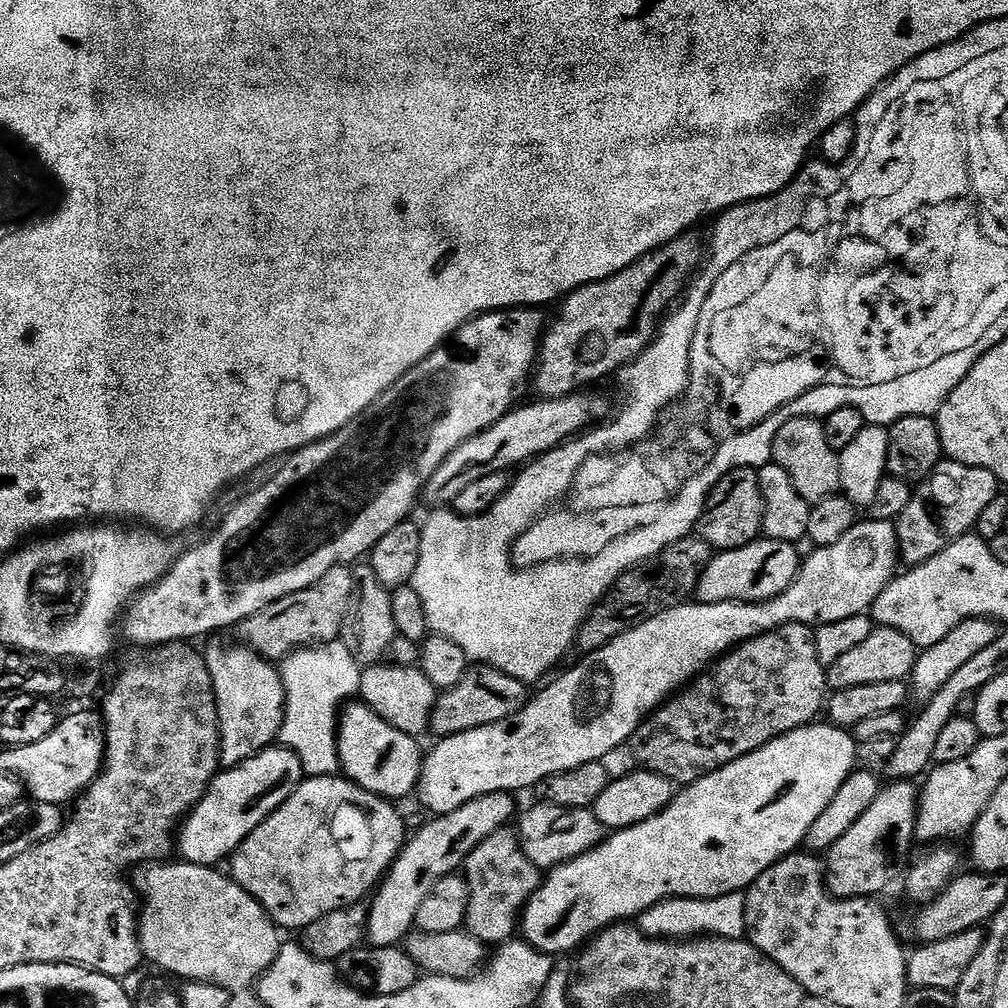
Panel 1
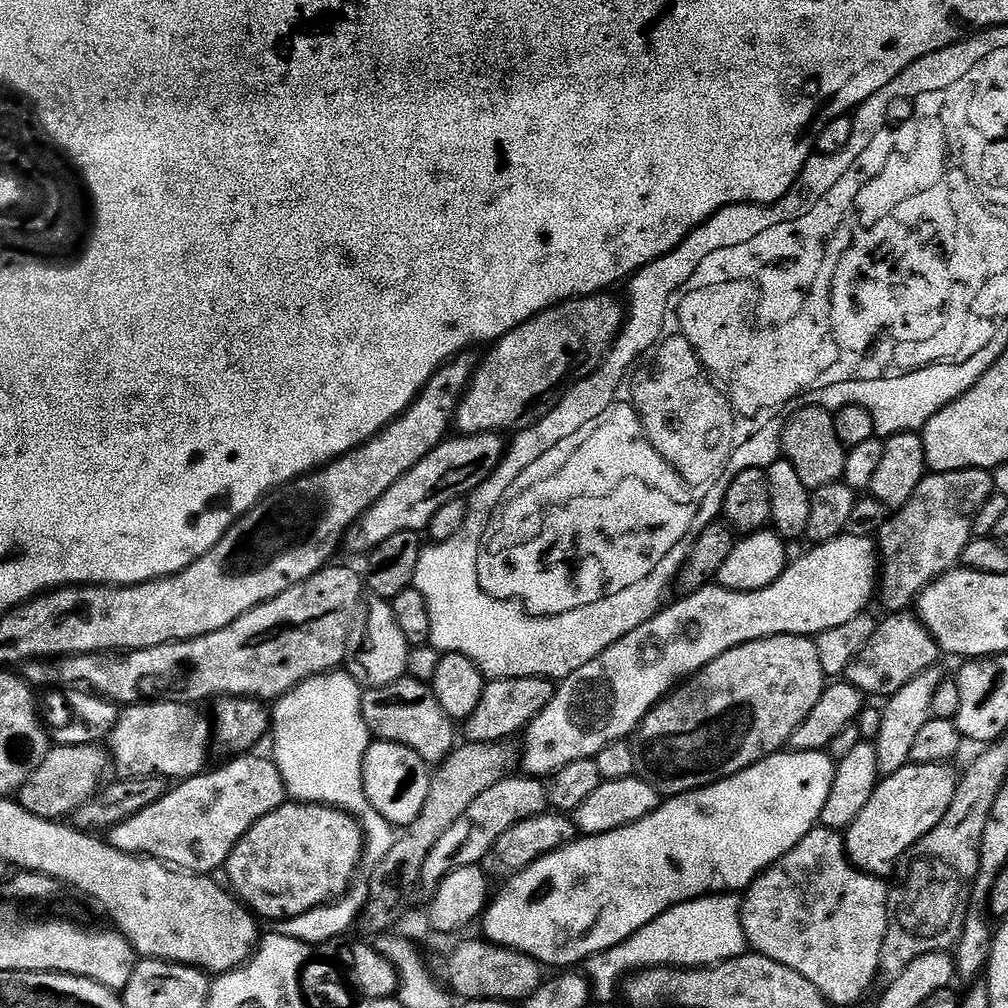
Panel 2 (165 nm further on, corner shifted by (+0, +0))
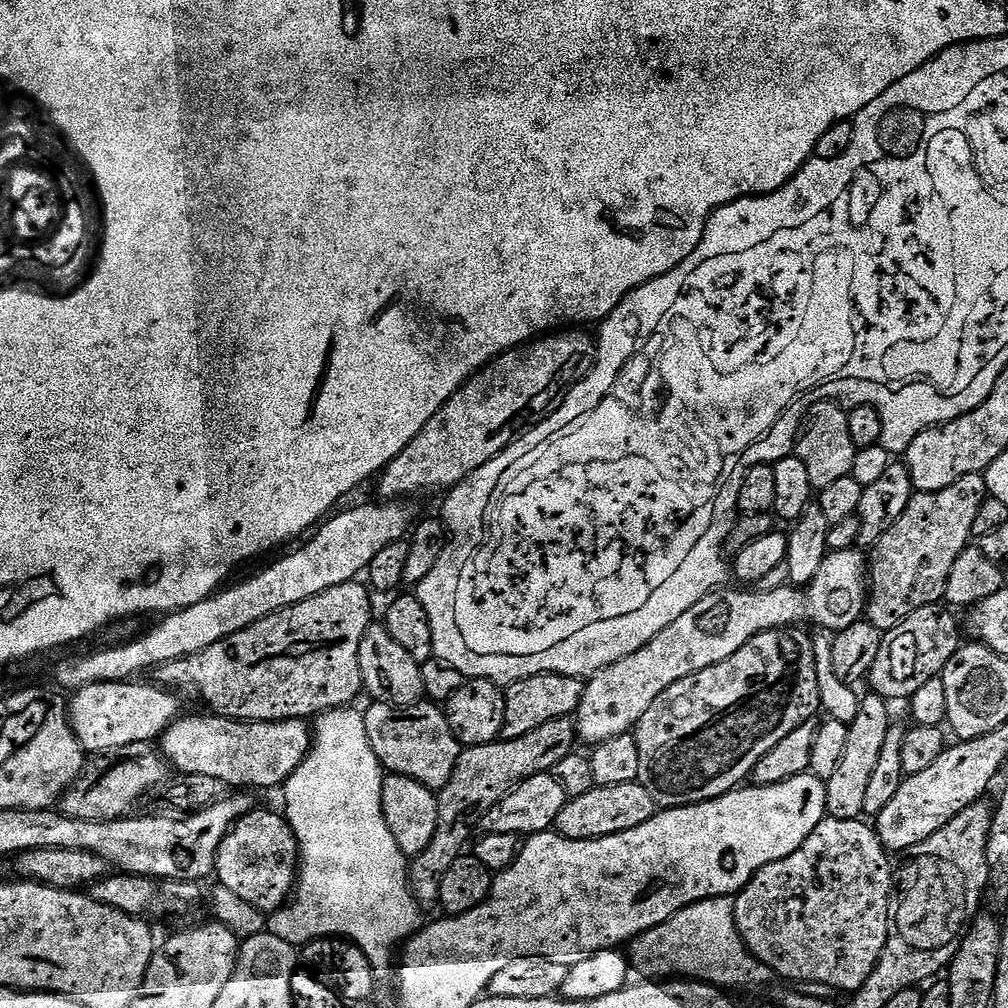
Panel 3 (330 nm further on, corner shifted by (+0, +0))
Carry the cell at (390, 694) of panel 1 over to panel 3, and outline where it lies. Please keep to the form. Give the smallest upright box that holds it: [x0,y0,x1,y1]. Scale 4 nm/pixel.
[363,702,462,788]

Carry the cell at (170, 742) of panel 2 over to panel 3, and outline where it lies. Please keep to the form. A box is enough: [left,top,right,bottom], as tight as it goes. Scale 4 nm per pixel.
[160,715,314,790]

